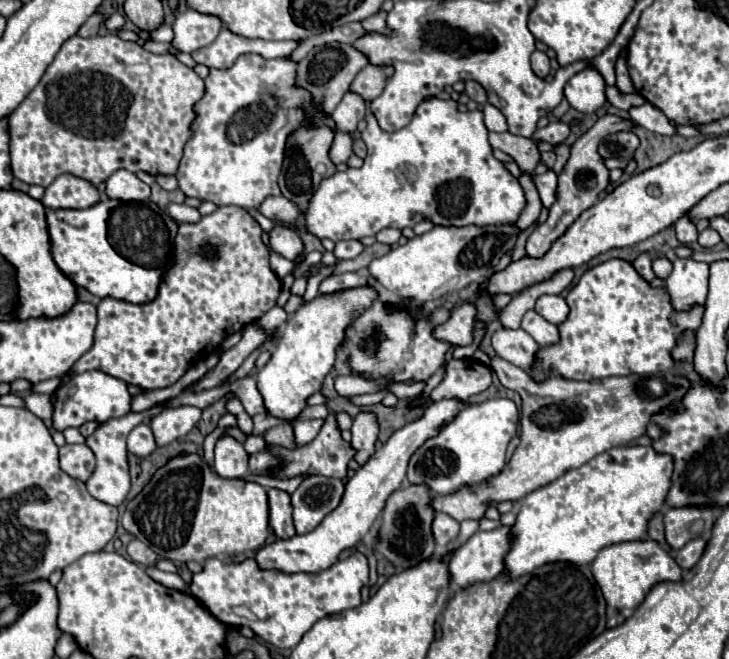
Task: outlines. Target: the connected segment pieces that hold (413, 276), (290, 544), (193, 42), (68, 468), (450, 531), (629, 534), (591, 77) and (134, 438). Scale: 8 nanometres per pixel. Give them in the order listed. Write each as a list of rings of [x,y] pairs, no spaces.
[[[516,225],[512,227],[434,227],[432,231],[410,239],[404,245],[390,249],[386,255],[368,265],[370,277],[384,289],[398,295],[402,301],[440,303],[452,309],[452,303],[468,299],[482,277],[498,265],[500,257],[510,251],[518,237]]]
[[[456,397],[434,401],[420,419],[406,423],[402,429],[392,433],[392,437],[372,455],[372,459],[358,467],[354,477],[348,479],[342,501],[336,511],[332,511],[332,515],[328,515],[328,519],[324,519],[320,527],[316,527],[316,531],[308,535],[294,535],[290,539],[280,539],[258,549],[256,561],[260,563],[260,567],[282,569],[284,573],[316,573],[332,567],[344,549],[356,547],[358,541],[372,529],[380,511],[384,509],[384,499],[388,499],[388,495],[392,495],[392,491],[396,491],[406,477],[408,461],[416,453],[416,449],[428,439],[436,437],[440,429],[454,421],[454,417],[466,407],[468,403]]]
[[[188,9],[176,15],[176,21],[172,27],[174,27],[172,45],[184,53],[192,53],[212,43],[212,39],[216,39],[216,35],[222,29],[222,21],[216,15]]]
[[[64,445],[58,451],[58,459],[60,469],[78,481],[86,481],[96,469],[92,451],[86,445]]]
[[[438,511],[432,523],[432,533],[436,539],[436,553],[442,553],[444,547],[458,535],[458,531],[460,531],[460,523],[454,517]]]
[[[612,447],[592,457],[582,467],[570,469],[548,485],[528,493],[522,499],[516,523],[508,533],[512,549],[504,557],[504,573],[510,579],[518,579],[546,563],[566,561],[574,565],[590,565],[604,547],[644,539],[648,519],[664,505],[664,495],[670,487],[670,473],[672,459],[668,459],[668,455],[656,455],[652,447]]]
[[[586,67],[584,71],[576,73],[564,87],[564,97],[568,99],[570,107],[580,113],[594,113],[606,103],[604,95],[606,83],[598,71]]]
[[[140,423],[128,435],[128,451],[134,455],[150,455],[156,449],[154,433],[148,423]]]

